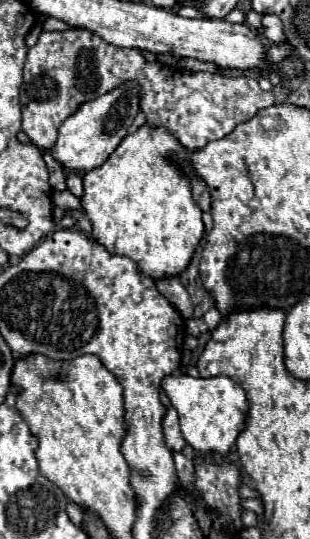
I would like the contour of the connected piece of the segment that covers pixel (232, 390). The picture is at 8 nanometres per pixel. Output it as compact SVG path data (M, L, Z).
M165 375L161 381L171 405L179 413L181 431L187 443L195 451L215 451L227 455L229 449L235 445L237 435L245 429L247 417L247 397L245 391L229 377L191 377L183 375Z

